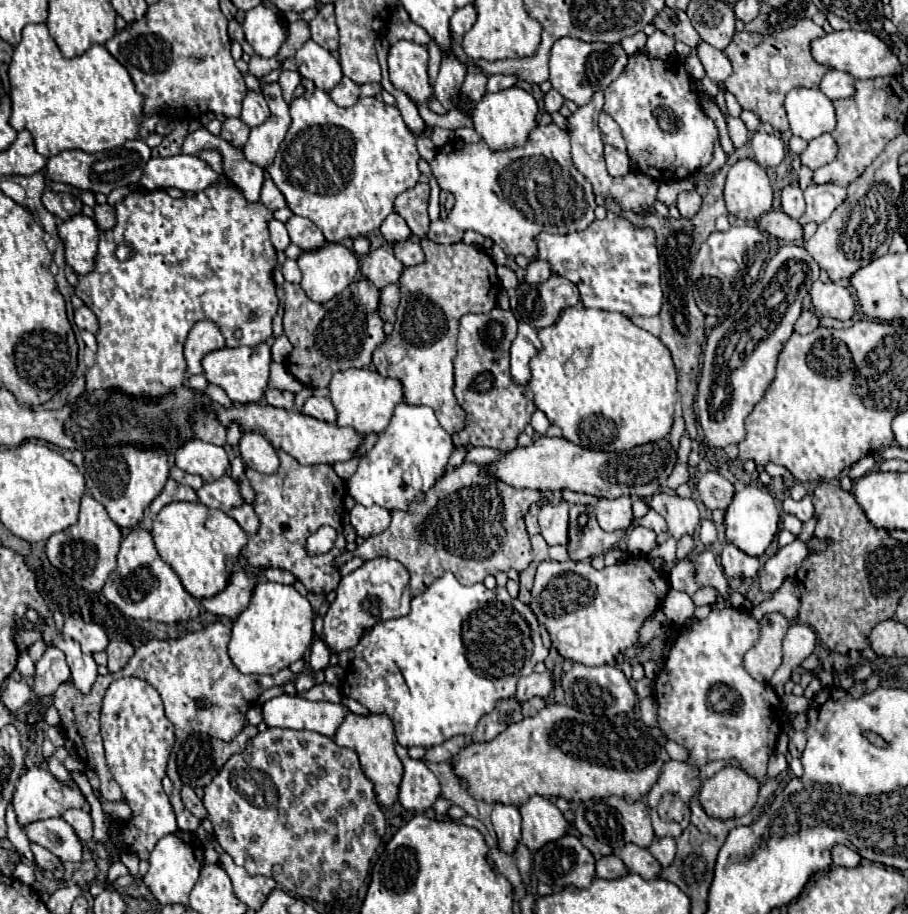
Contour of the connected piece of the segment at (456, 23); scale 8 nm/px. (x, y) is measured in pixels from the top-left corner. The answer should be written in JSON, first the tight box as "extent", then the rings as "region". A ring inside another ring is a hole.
{"extent":[449,5,477,37],"region":[[[473,5],[461,7],[461,9],[451,17],[451,21],[449,21],[449,23],[451,23],[451,33],[463,37],[463,35],[473,27],[475,19],[477,19],[477,13],[475,13]]]}

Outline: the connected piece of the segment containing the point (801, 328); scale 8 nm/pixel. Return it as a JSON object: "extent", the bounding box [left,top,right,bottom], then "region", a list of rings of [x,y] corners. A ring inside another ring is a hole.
{"extent":[795,309,819,335],"region":[[[803,309],[801,317],[797,319],[795,333],[799,333],[799,335],[805,335],[805,333],[811,333],[811,331],[815,331],[817,327],[819,327],[819,317],[817,317],[813,311],[809,311],[809,309]]]}

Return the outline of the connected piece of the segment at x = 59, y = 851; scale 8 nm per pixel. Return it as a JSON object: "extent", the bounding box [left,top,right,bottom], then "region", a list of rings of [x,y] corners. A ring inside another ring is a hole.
{"extent":[23,817,83,863],"region":[[[55,817],[53,821],[43,819],[35,823],[27,823],[23,831],[31,843],[49,849],[61,861],[75,861],[75,863],[81,861],[83,845],[79,837],[73,833],[73,827],[63,817]]]}

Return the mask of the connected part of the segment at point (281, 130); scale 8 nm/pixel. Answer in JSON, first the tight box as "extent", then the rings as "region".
{"extent":[243,83,291,167],"region":[[[279,83],[265,85],[261,91],[269,105],[271,115],[265,123],[251,129],[249,141],[245,143],[243,151],[249,161],[265,167],[265,165],[269,165],[269,161],[273,161],[273,157],[279,149],[279,143],[283,141],[283,137],[291,125],[291,117],[289,117],[289,105],[283,99],[283,91],[281,91]]]}

